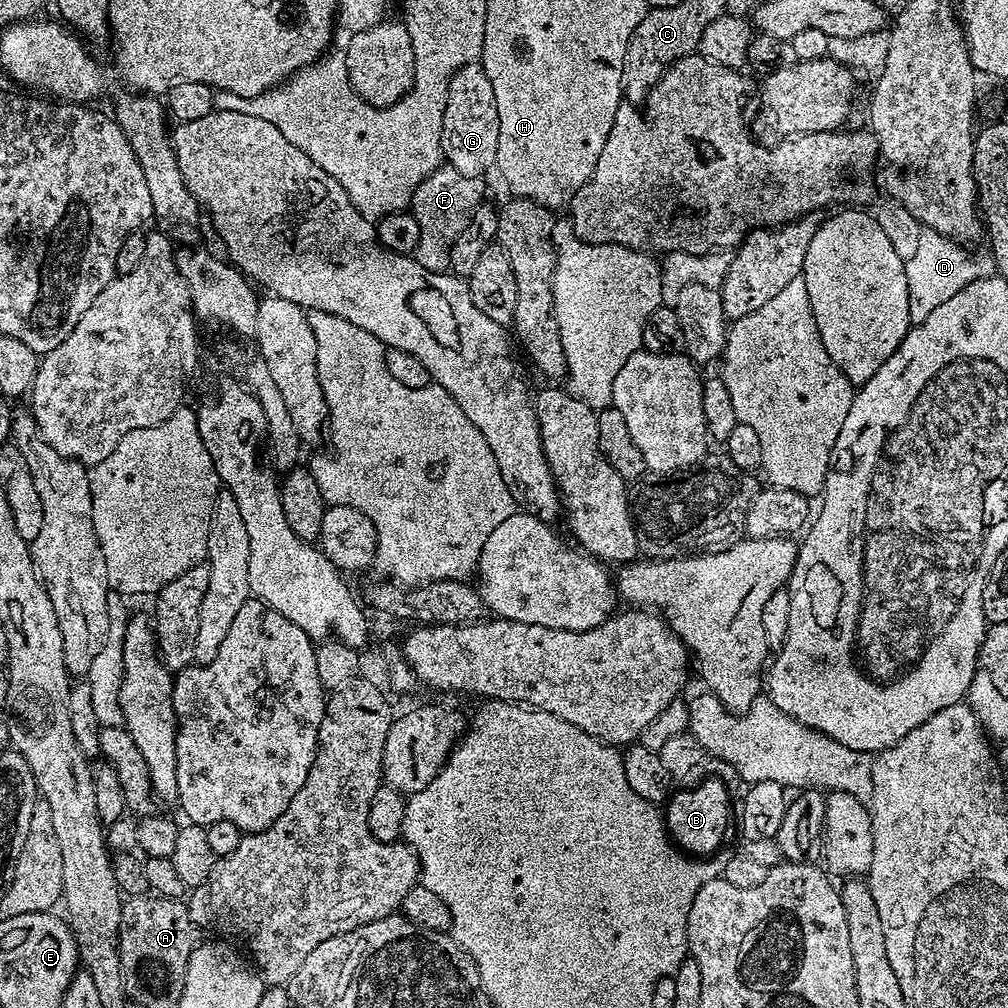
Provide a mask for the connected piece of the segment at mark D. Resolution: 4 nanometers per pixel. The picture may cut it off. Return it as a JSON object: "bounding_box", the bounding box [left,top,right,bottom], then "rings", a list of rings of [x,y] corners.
{"bounding_box":[904,228,996,325],"rings":[[[924,228],[918,234],[918,247],[909,260],[904,261],[906,286],[910,302],[910,325],[923,322],[933,312],[934,306],[942,306],[946,298],[954,298],[958,290],[970,286],[970,282],[996,272],[991,255],[971,256],[961,241],[938,234],[932,228]]]}

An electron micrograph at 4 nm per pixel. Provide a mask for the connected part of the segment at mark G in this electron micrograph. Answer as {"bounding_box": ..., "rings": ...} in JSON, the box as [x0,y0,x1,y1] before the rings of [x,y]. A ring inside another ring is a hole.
{"bounding_box":[440,65,498,179],"rings":[[[483,65],[460,67],[447,88],[446,109],[442,116],[440,151],[447,165],[468,178],[481,179],[495,167],[498,148],[497,102],[494,88]]]}

